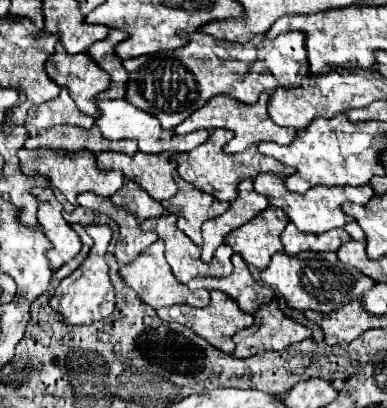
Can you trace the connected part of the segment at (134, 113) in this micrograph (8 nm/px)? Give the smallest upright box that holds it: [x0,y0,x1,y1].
[96,99,210,153]

